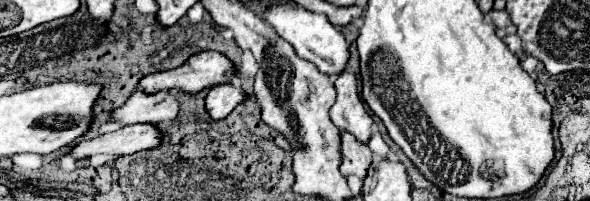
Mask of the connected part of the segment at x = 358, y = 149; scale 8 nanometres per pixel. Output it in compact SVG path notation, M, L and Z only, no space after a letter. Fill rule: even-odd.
M340 132L340 152L342 152L342 164L340 172L344 176L356 174L358 178L366 176L368 166L372 164L372 152L366 144L360 144L350 132Z

